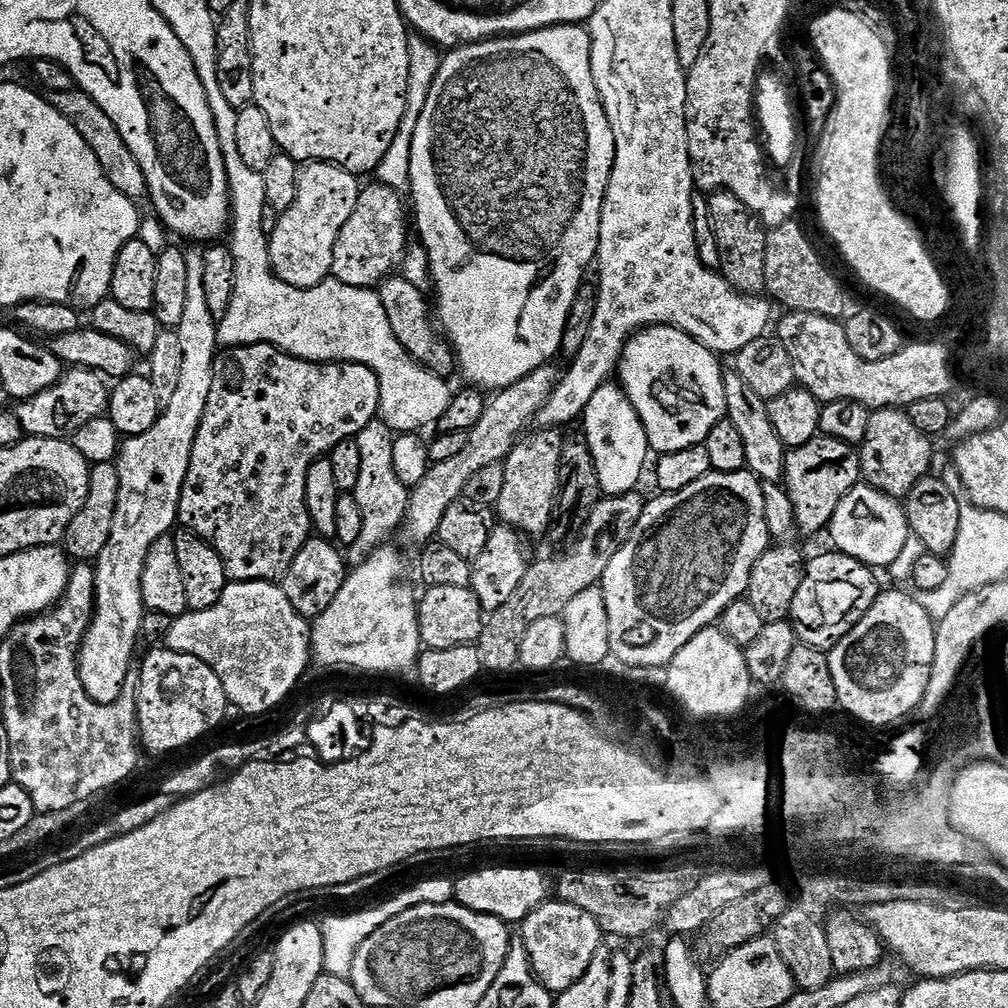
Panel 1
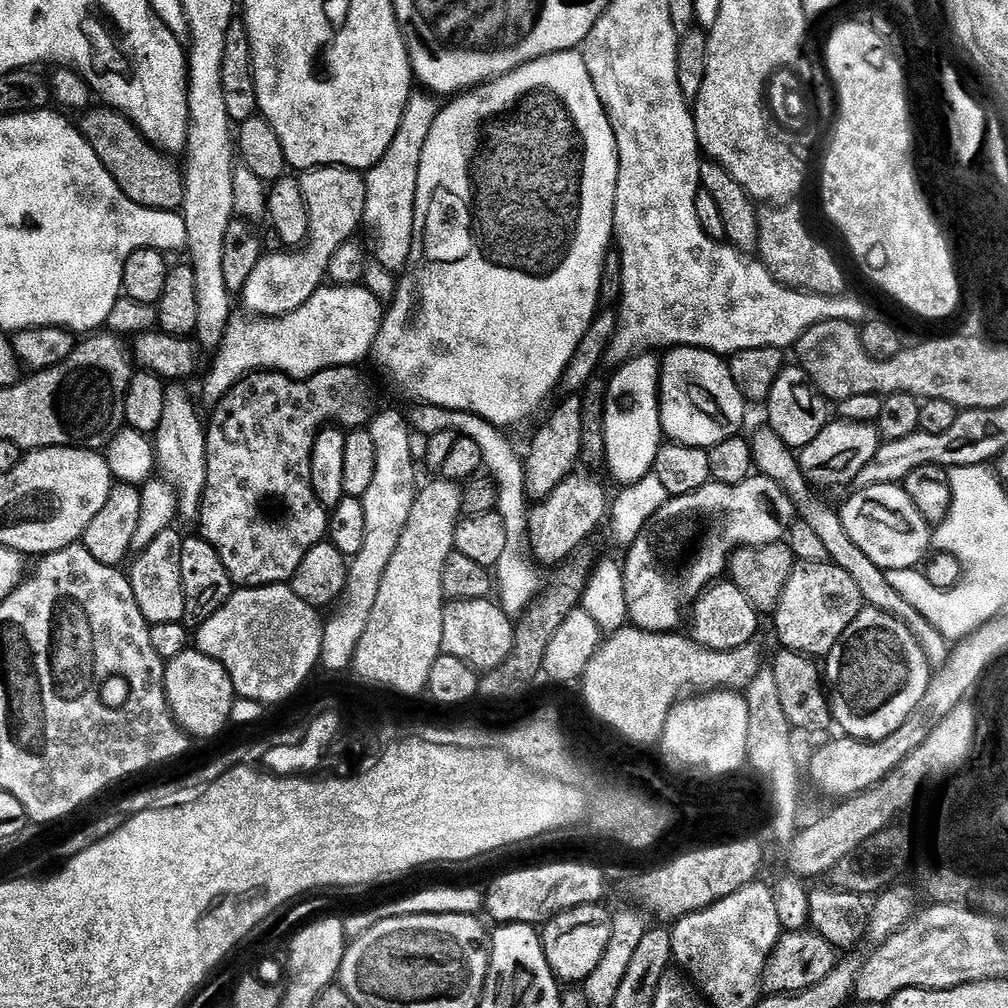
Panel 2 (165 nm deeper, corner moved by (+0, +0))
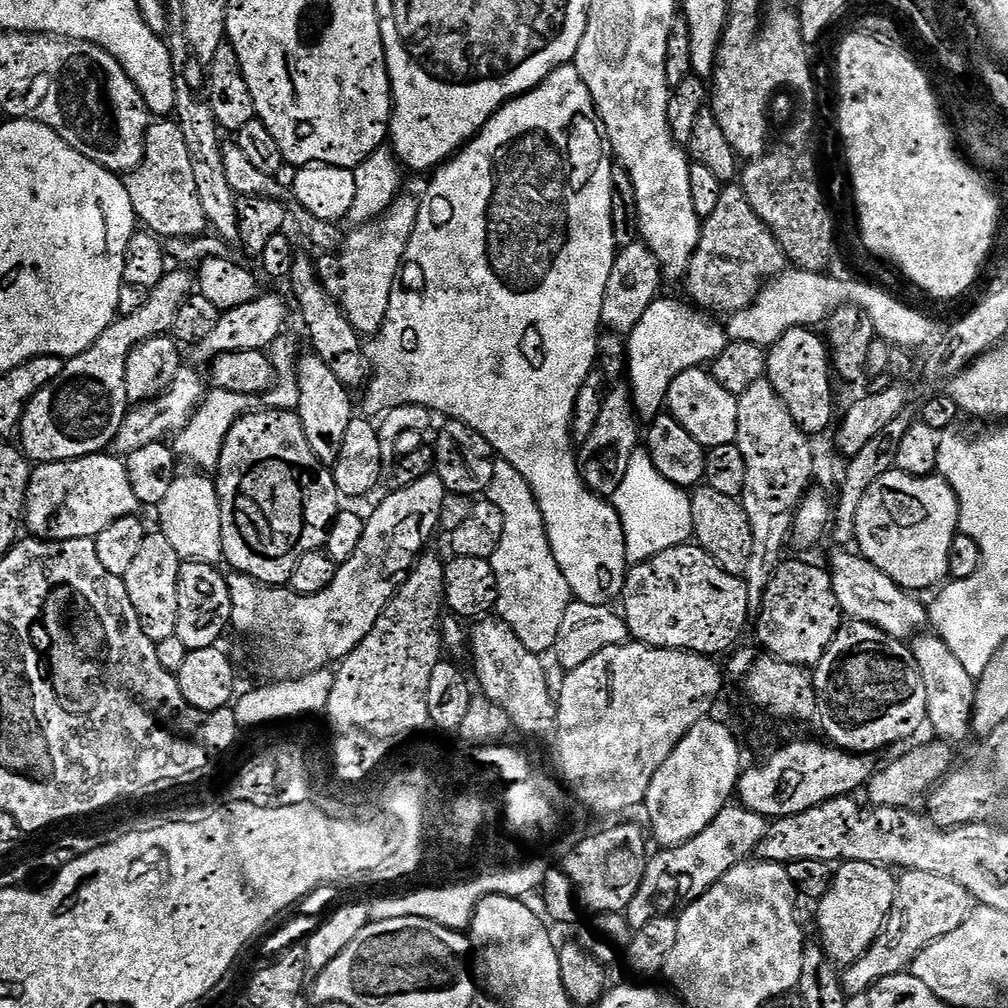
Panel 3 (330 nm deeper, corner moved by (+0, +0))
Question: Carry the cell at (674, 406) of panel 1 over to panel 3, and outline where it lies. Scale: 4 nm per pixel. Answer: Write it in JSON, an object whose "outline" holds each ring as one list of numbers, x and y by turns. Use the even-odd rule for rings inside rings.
{"outline":[[703,367,686,370,670,386,666,401,667,411,675,418,695,440,701,449,731,444,738,430,737,397,732,396,712,377,711,371]]}

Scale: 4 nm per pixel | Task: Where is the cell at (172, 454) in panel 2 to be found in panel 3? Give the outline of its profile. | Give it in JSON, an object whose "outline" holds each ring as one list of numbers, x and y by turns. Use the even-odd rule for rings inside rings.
{"outline":[[198,470,177,473,172,486,158,505,159,531,178,550,181,561,193,560,203,564,219,565,224,560,222,550,222,514,215,481]]}

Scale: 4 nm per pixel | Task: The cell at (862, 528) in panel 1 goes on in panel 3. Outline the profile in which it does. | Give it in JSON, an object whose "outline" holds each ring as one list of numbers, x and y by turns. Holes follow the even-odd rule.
{"outline":[[895,470,882,474,880,478,868,490,866,490,865,497,862,498,861,506,857,512,857,532,855,543,860,546,858,548,859,555,870,561,882,571,884,574,898,585,898,587,905,589,913,594,921,594,927,588,935,589,937,586,943,585,949,579,948,575,948,550,951,542,958,535,957,528,960,522,960,502,956,499,954,490,943,476,933,474,930,476,911,476,905,472,897,472]]}

